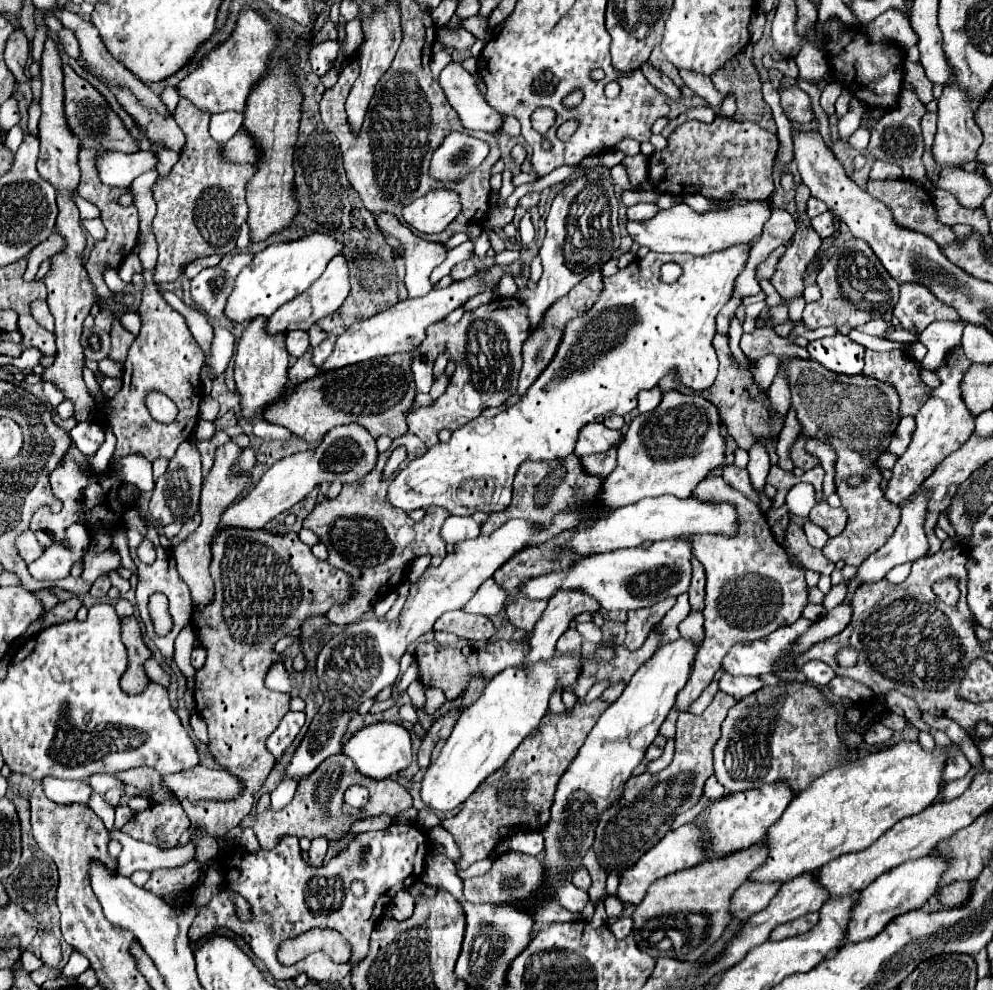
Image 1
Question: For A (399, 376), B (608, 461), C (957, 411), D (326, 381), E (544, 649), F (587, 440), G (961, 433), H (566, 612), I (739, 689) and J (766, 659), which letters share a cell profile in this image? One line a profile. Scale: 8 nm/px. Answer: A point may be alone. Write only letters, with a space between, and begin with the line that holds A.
A D
B
C G
E H
F
I
J

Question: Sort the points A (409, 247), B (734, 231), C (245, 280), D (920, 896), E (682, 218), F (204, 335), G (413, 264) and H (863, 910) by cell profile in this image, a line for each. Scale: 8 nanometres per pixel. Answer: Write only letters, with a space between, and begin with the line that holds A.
A G
B E
C
D H
F

